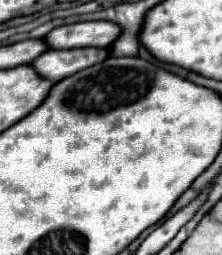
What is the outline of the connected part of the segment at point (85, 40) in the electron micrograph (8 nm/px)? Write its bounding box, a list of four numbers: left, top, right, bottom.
[43,21,121,49]

